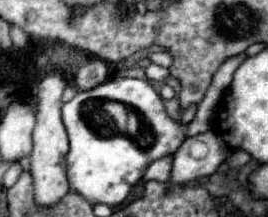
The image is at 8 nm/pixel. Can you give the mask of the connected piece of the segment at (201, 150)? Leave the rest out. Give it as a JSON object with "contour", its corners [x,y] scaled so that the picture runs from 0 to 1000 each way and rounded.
{"contour":[[[791,599],[739,627],[709,627],[649,700],[634,829],[619,848],[664,857],[709,829],[739,829],[754,811],[784,811],[813,783],[843,719],[851,691],[836,654]]]}

